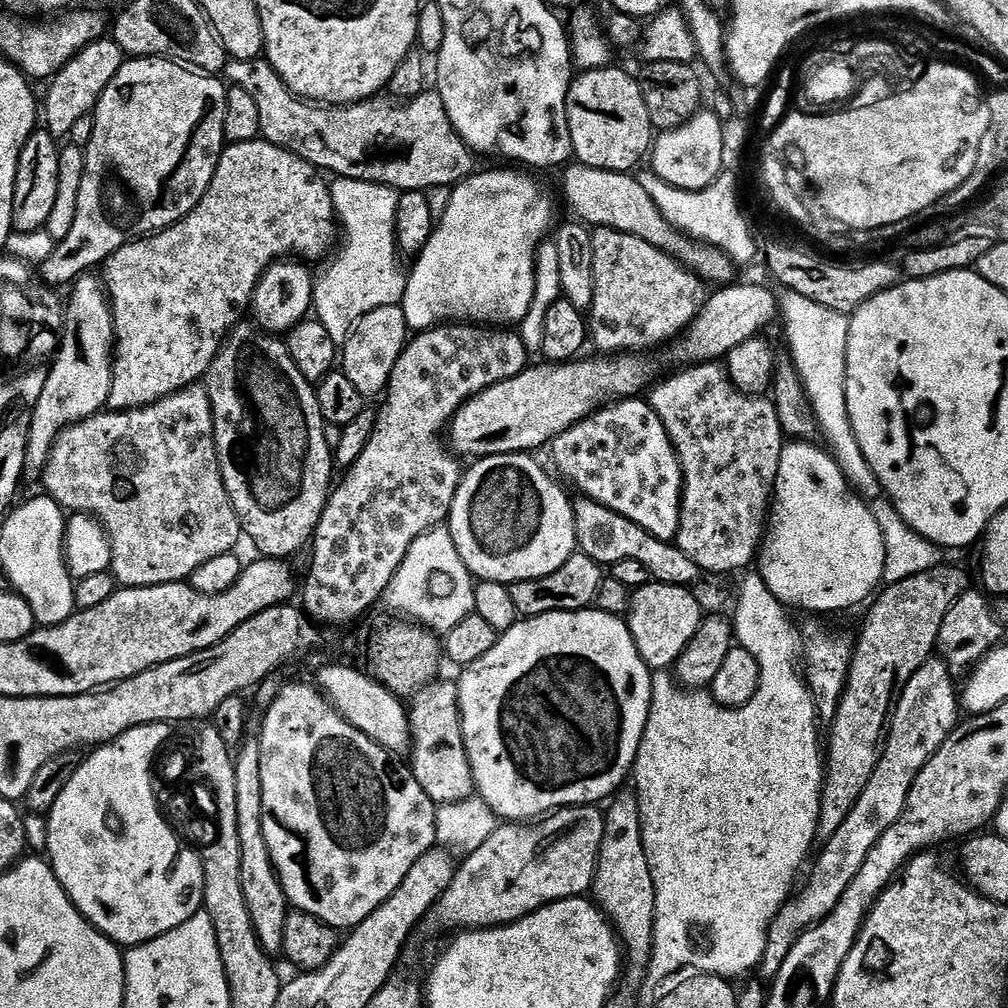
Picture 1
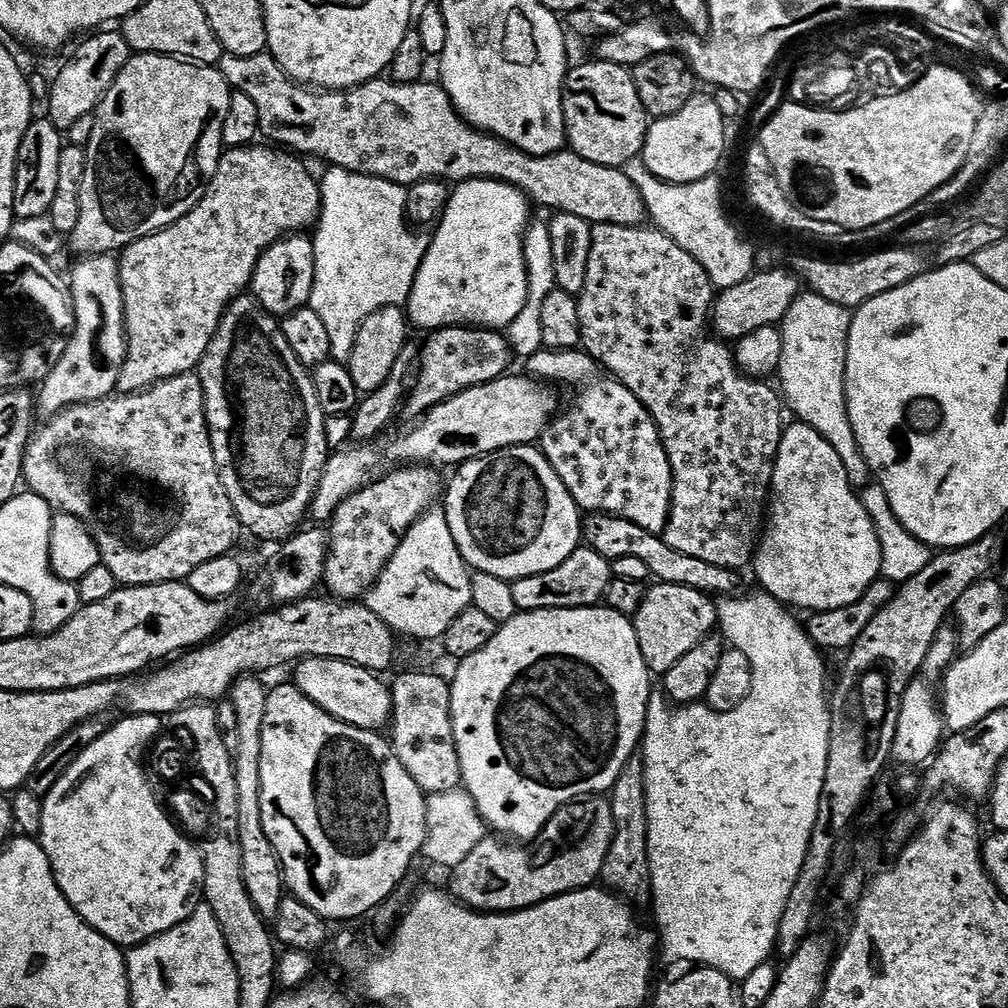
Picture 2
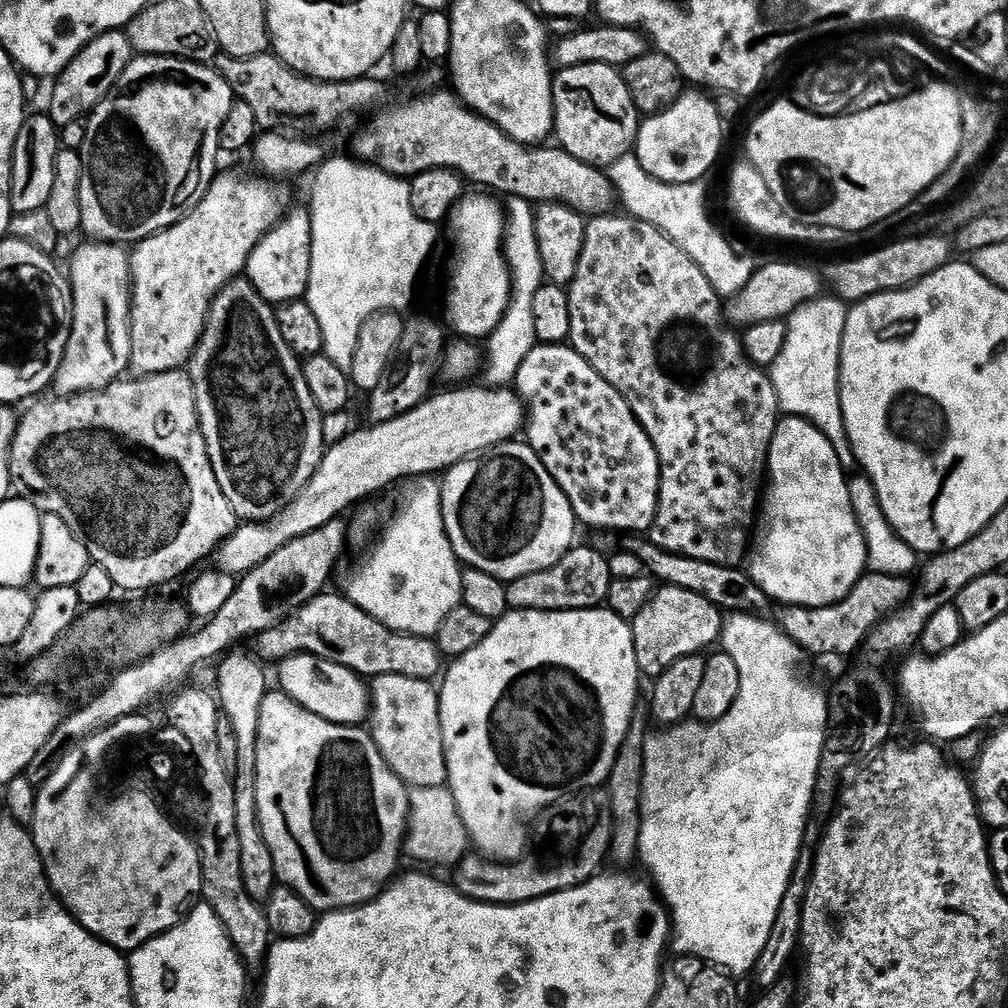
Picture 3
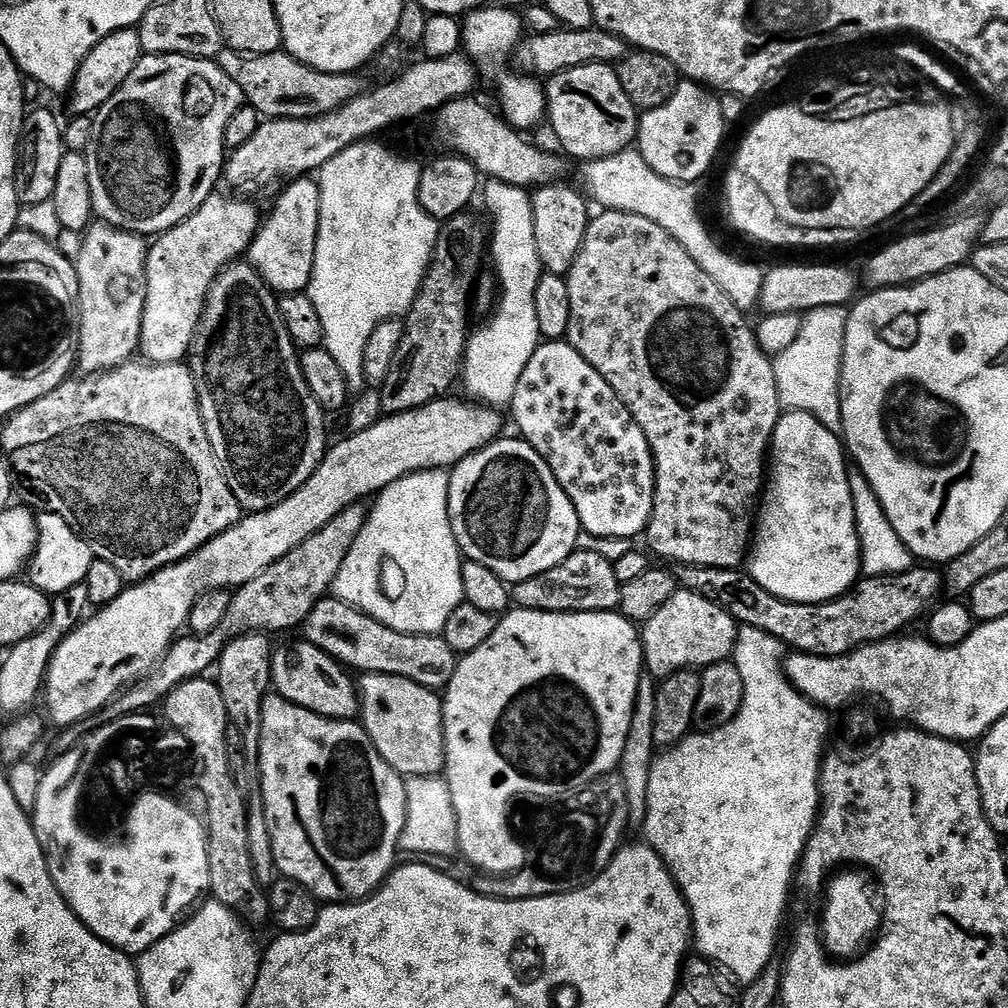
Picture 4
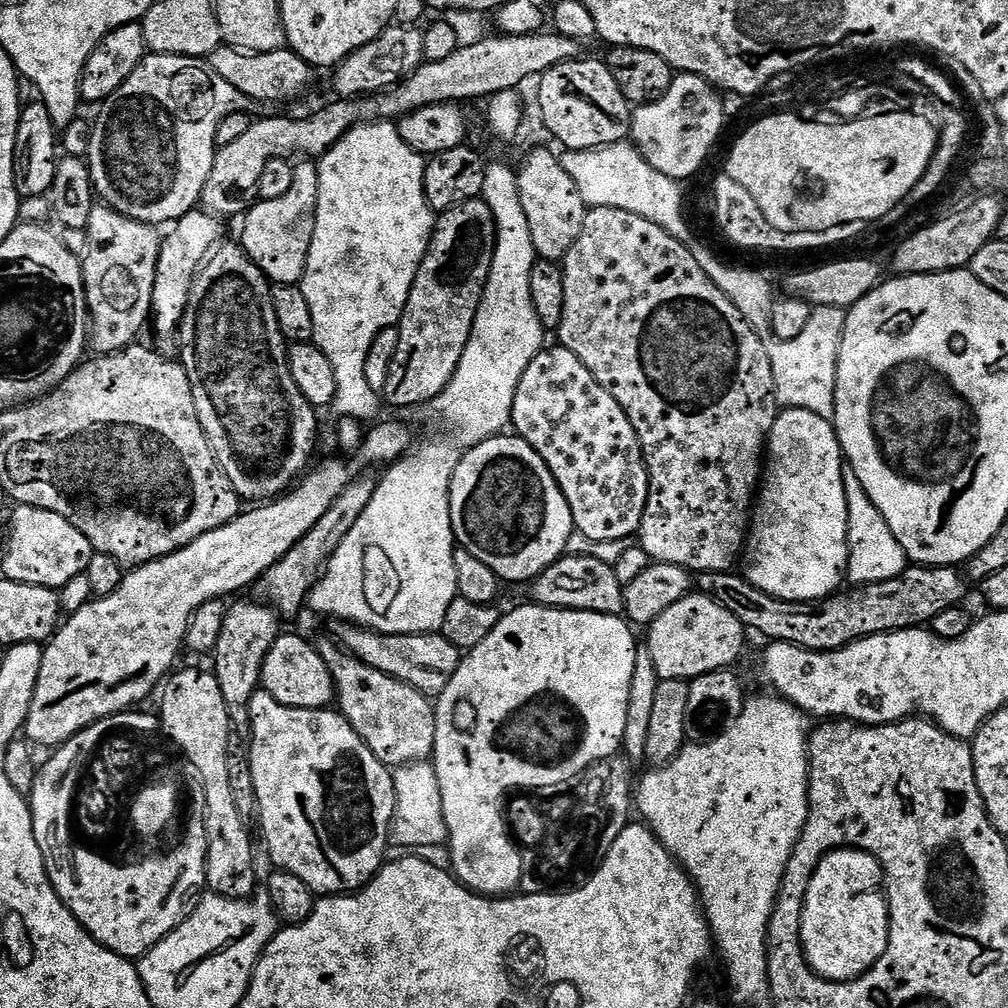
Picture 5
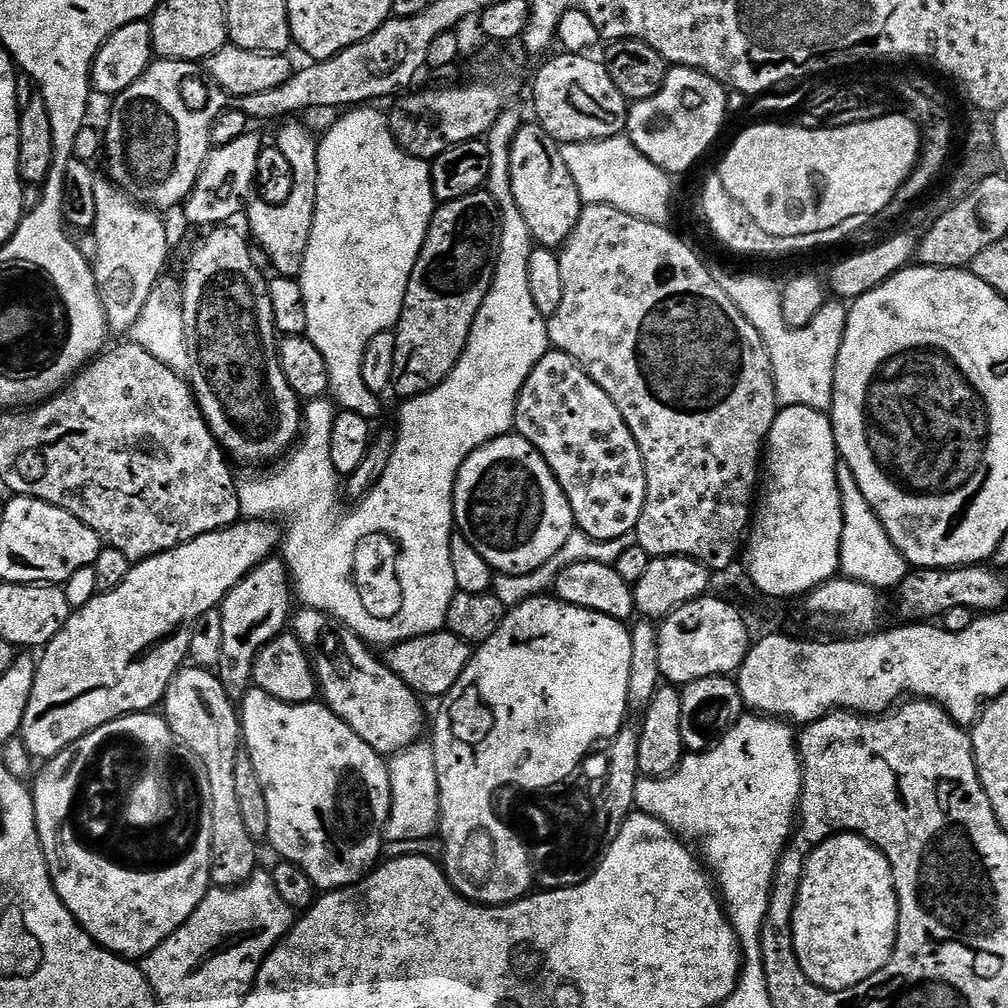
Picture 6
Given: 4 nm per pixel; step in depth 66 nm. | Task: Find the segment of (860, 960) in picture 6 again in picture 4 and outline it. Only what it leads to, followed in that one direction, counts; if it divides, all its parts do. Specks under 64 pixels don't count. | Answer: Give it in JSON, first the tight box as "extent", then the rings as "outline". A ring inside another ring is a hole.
{"extent":[818,870,882,958],"outline":[[[864,870],[837,871],[827,881],[823,904],[824,917],[818,920],[818,928],[822,933],[822,943],[825,949],[836,958],[859,957],[882,928],[882,919],[880,920],[882,892],[877,881]]]}

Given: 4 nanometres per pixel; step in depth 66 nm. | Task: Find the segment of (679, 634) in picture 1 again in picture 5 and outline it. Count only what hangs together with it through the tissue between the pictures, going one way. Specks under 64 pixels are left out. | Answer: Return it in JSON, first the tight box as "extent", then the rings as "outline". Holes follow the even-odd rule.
{"extent":[646,594,746,680],"outline":[[[693,594],[674,602],[653,624],[647,625],[646,647],[654,658],[654,670],[661,680],[687,680],[702,674],[722,672],[733,667],[732,663],[744,652],[746,629],[726,606],[703,594]]]}

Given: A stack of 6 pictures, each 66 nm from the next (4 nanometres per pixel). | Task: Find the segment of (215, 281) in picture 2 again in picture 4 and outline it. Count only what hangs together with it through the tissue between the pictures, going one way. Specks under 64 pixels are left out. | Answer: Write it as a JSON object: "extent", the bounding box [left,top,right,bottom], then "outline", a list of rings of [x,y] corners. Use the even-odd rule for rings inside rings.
{"extent":[139,195,261,364],"outline":[[[220,195],[209,196],[198,211],[190,214],[190,218],[186,218],[170,231],[160,233],[151,241],[146,262],[146,306],[142,314],[139,346],[143,359],[151,363],[179,364],[191,353],[192,339],[202,318],[210,286],[220,271],[229,264],[239,261],[247,253],[249,246],[252,245],[252,239],[256,237],[256,232],[260,228],[261,213],[256,213],[255,206],[244,201],[247,199]]]}

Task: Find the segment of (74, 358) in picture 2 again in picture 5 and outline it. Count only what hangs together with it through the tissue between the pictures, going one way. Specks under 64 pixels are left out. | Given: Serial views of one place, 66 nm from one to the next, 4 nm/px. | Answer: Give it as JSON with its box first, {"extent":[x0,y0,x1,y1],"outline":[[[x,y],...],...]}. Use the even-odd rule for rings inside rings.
{"extent":[82,202,161,353],"outline":[[[98,202],[90,210],[86,229],[88,249],[82,252],[84,293],[88,299],[90,344],[97,353],[120,352],[137,343],[144,323],[149,323],[158,266],[161,233],[153,225],[118,214],[109,204]]]}

